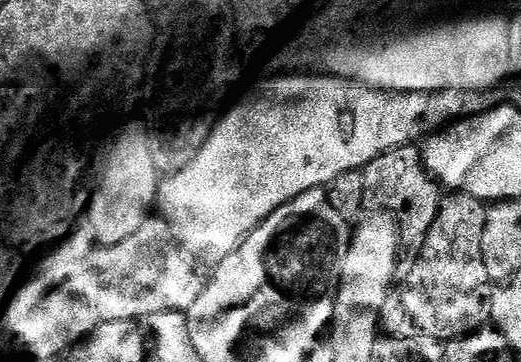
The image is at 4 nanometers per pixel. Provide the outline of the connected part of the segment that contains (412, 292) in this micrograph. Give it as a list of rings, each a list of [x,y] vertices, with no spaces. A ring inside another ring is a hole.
[[[465,192],[449,194],[442,199],[441,209],[437,212],[435,222],[427,234],[427,242],[423,246],[419,258],[412,261],[411,267],[413,267],[413,269],[406,274],[405,281],[403,281],[403,276],[400,283],[390,291],[387,302],[379,309],[379,328],[384,335],[394,336],[395,338],[435,338],[442,342],[448,342],[457,339],[459,336],[467,336],[470,332],[478,331],[490,323],[489,306],[495,288],[487,274],[487,266],[483,263],[483,222],[485,221],[485,210],[486,205],[482,203],[482,201],[475,199],[474,196],[467,195]]]

